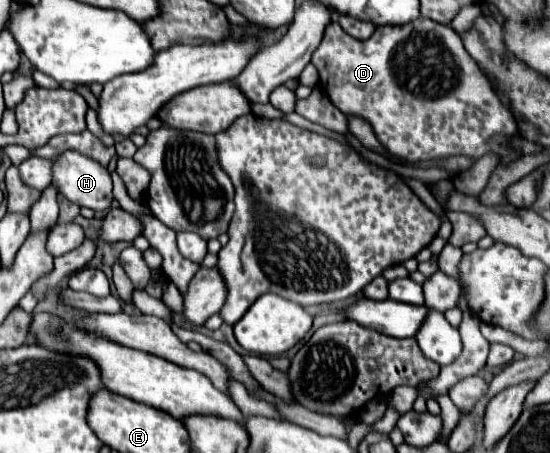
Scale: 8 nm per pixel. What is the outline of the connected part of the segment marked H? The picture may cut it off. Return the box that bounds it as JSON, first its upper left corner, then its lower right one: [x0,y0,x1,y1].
[53,150,113,210]

